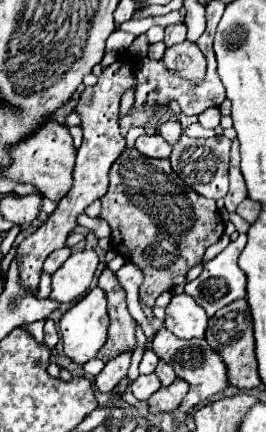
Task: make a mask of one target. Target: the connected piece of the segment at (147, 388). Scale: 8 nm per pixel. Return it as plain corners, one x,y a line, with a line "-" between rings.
148,373
148,375
140,375
134,383
132,383
132,393
136,399
146,401
156,389
160,389
160,379
156,373

